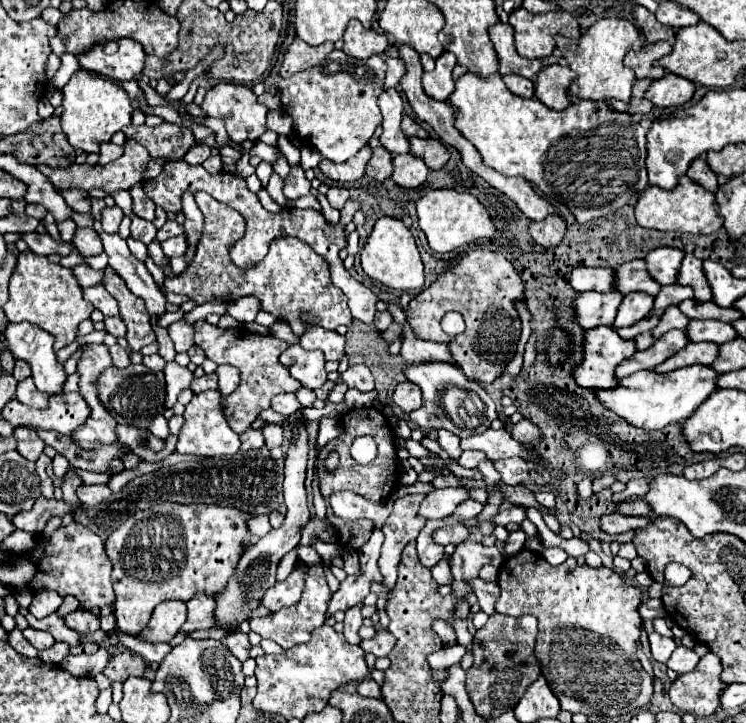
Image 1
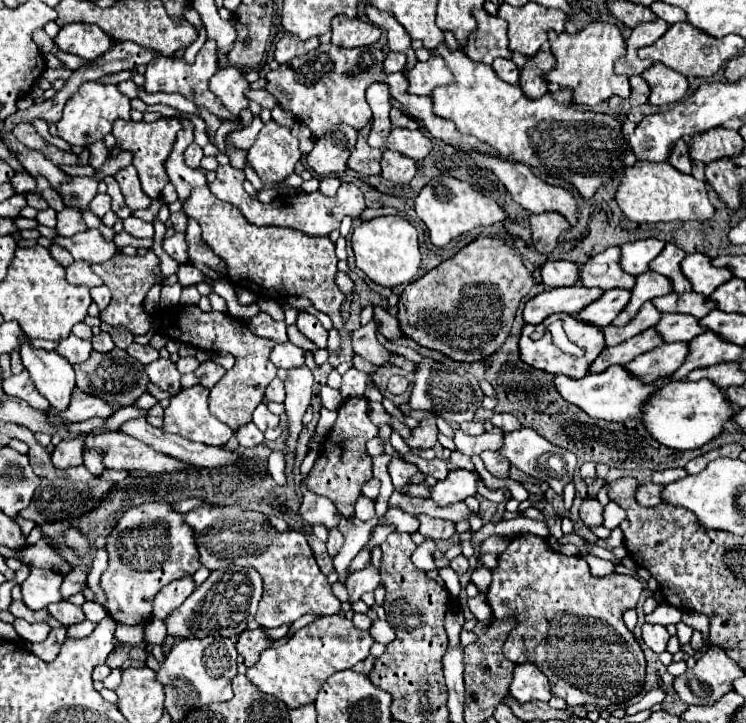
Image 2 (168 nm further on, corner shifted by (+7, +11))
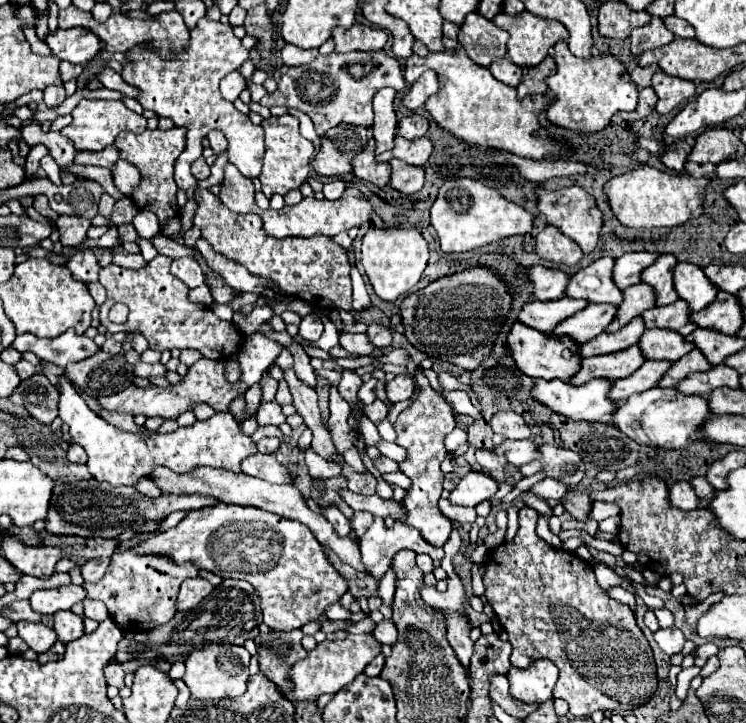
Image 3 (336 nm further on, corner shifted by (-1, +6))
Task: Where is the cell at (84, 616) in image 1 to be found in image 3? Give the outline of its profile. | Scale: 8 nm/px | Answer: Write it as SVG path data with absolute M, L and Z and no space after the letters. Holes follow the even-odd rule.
M58 611L54 613L54 631L60 641L70 643L84 635L84 619L72 611Z

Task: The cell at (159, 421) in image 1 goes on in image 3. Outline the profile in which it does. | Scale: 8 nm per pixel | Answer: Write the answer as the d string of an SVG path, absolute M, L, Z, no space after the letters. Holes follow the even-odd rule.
M72 443L68 449L68 461L70 463L86 463L86 451L78 443Z

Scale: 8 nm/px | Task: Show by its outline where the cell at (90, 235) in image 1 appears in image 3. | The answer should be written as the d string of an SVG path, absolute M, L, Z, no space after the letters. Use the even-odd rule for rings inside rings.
M60 215L54 225L60 231L60 243L66 247L76 247L86 239L86 233L92 223L76 215Z

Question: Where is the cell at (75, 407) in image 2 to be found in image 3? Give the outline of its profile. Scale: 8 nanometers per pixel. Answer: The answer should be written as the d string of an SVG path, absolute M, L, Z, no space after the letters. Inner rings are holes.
M200 359L198 363L194 363L188 371L188 375L182 377L182 383L178 385L170 385L168 389L160 389L160 387L134 387L130 385L128 389L110 395L110 397L98 397L98 405L106 411L118 411L118 413L128 413L128 415L146 415L146 417L154 417L160 415L164 419L176 419L182 411L190 409L192 403L196 401L204 401L208 403L212 409L216 411L228 411L228 403L238 397L240 393L246 391L246 385L242 383L228 383L224 379L224 363L222 361L212 361L212 359Z

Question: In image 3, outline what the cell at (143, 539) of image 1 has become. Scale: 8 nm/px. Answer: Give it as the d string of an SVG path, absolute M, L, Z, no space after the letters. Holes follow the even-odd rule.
M124 551L112 555L106 575L98 583L84 583L84 589L88 599L98 599L108 607L110 617L122 631L150 631L174 617L178 587L188 577L198 577L198 567L192 561L178 565L168 555L138 555L136 551Z

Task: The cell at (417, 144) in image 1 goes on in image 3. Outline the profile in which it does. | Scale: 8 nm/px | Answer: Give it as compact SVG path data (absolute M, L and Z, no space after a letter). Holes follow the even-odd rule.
M396 137L394 139L394 149L392 155L408 165L424 165L428 161L428 157L432 155L432 143L428 137L420 137L420 139L404 139L404 137Z

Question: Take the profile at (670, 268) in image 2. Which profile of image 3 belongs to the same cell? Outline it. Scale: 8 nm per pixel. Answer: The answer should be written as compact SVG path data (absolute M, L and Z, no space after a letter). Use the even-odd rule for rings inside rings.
M668 253L668 255L662 255L654 265L644 269L644 273L642 273L642 281L652 285L658 293L656 305L670 305L680 299L674 289L674 275L672 275L676 263L678 263L678 259Z

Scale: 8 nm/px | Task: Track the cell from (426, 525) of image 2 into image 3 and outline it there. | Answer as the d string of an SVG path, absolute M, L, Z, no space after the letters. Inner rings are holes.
M416 369L414 377L420 385L420 393L412 401L412 405L398 415L398 421L394 423L394 429L398 433L396 443L408 451L406 461L400 463L400 471L412 479L412 487L408 491L408 497L404 499L404 505L408 509L404 523L416 527L430 545L444 547L444 543L450 537L452 525L438 509L438 499L442 493L442 479L444 479L444 473L440 471L440 463L448 455L444 447L444 437L456 427L456 423L454 423L452 407L430 387L428 379L422 375L420 369Z

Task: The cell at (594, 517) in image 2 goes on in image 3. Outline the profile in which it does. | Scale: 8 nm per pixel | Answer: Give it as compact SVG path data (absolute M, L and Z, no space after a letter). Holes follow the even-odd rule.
M568 491L566 493L566 511L578 519L578 521L590 521L590 509L592 509L592 499L584 491Z

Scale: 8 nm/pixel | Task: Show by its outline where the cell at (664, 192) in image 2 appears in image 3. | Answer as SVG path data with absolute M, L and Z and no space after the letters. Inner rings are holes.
M640 165L624 175L610 179L604 187L610 207L618 221L634 229L652 227L676 227L704 213L704 189L708 181L696 179L688 173L664 173L648 165Z

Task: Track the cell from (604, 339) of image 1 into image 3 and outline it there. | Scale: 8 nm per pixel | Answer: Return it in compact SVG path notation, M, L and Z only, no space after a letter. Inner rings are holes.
M514 323L510 335L508 335L508 347L510 347L510 353L516 361L516 365L530 377L534 379L562 379L562 381L570 381L578 371L580 371L580 365L582 365L582 357L576 355L572 359L564 359L564 349L572 349L574 353L580 351L580 345L576 341L572 341L572 337L568 335L562 335L562 337L554 337L554 335L548 335L548 333L542 333L542 331L536 331L528 325L522 325L522 323Z

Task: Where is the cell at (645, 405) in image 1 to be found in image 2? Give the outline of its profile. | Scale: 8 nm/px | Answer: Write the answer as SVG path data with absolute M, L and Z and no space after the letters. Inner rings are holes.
M610 366L606 372L588 374L580 380L572 380L568 376L554 376L556 390L560 392L560 396L564 396L564 400L582 408L592 418L602 418L608 422L626 422L626 420L638 418L642 412L642 406L650 398L650 394L654 394L656 388L666 382L668 382L668 378L662 378L654 384L640 384L640 380L636 376L632 376L630 372L626 372L622 366Z

